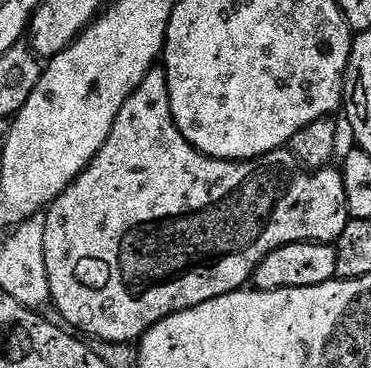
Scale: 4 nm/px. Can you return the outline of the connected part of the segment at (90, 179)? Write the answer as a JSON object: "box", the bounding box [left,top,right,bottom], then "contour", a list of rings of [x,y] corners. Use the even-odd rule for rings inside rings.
{"box":[44,67,348,346],"contour":[[[156,67],[125,99],[109,139],[89,167],[46,210],[44,253],[50,304],[76,334],[96,337],[99,343],[130,346],[170,313],[244,288],[258,265],[281,247],[306,241],[338,242],[348,220],[345,183],[338,168],[305,171],[287,147],[252,161],[218,161],[198,153],[173,119],[167,71]]]}

